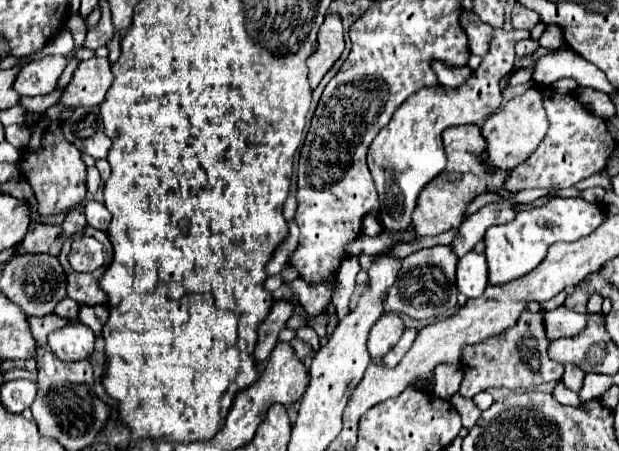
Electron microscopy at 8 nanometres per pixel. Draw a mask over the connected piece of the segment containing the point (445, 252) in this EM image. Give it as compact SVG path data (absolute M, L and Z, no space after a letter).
M436 245L430 249L420 249L408 255L402 261L398 277L392 289L384 295L384 311L406 313L414 319L428 319L442 315L444 311L452 311L456 307L456 263L454 251L448 245Z

